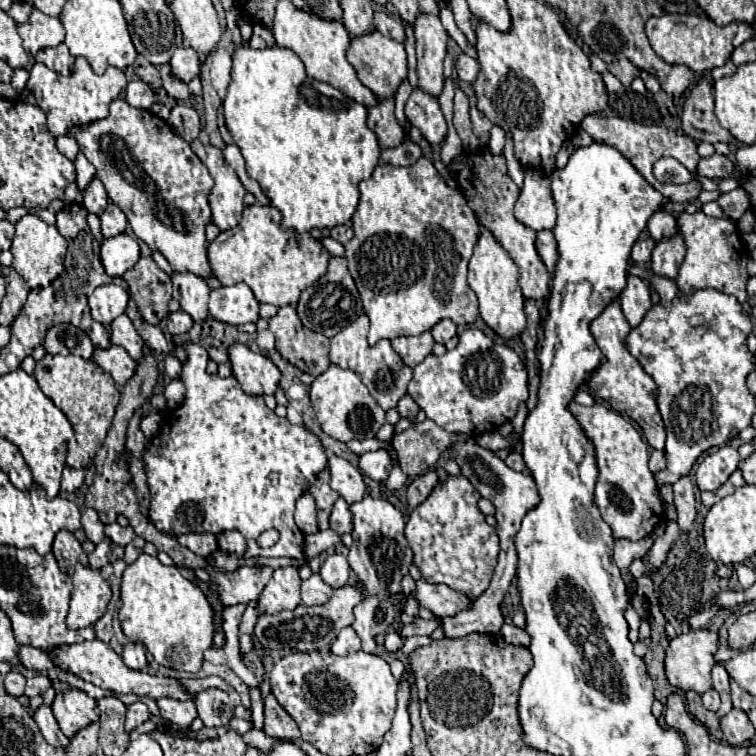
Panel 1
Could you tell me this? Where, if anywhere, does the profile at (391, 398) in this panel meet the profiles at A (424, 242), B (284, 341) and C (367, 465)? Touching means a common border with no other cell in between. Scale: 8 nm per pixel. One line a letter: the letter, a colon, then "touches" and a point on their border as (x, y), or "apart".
A: touches (368, 332)
B: touches (329, 351)
C: apart

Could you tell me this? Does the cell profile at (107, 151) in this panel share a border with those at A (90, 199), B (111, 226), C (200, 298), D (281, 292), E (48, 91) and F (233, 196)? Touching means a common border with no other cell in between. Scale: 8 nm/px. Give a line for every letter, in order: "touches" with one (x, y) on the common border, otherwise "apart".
A: touches (103, 185)
B: touches (122, 211)
C: touches (191, 272)
D: touches (207, 259)
E: touches (94, 120)
F: touches (210, 175)

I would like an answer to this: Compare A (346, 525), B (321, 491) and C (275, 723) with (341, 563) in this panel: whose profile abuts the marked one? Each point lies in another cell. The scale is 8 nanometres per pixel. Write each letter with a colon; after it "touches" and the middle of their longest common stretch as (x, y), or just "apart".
A: apart
B: apart
C: apart

